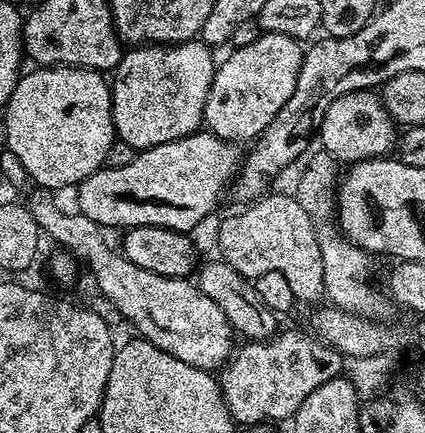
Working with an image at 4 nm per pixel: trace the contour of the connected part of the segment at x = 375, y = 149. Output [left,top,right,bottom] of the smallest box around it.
[317,90,397,164]

